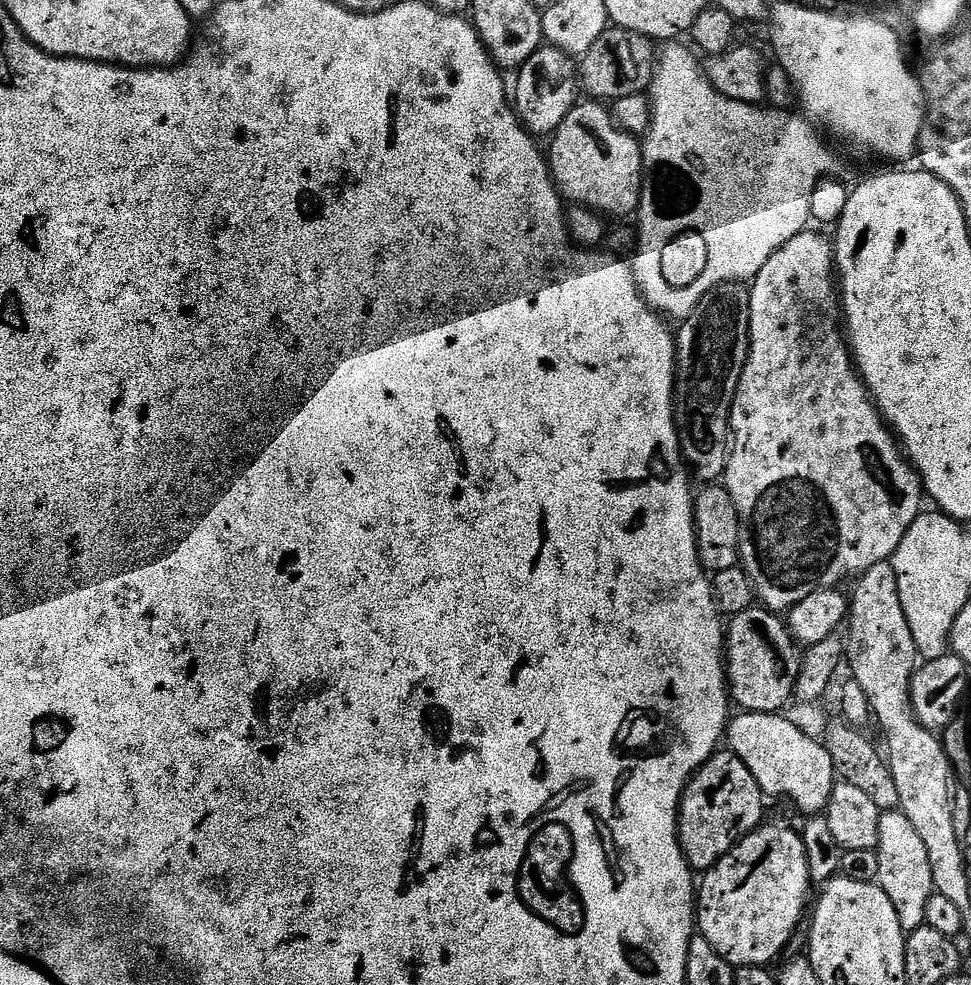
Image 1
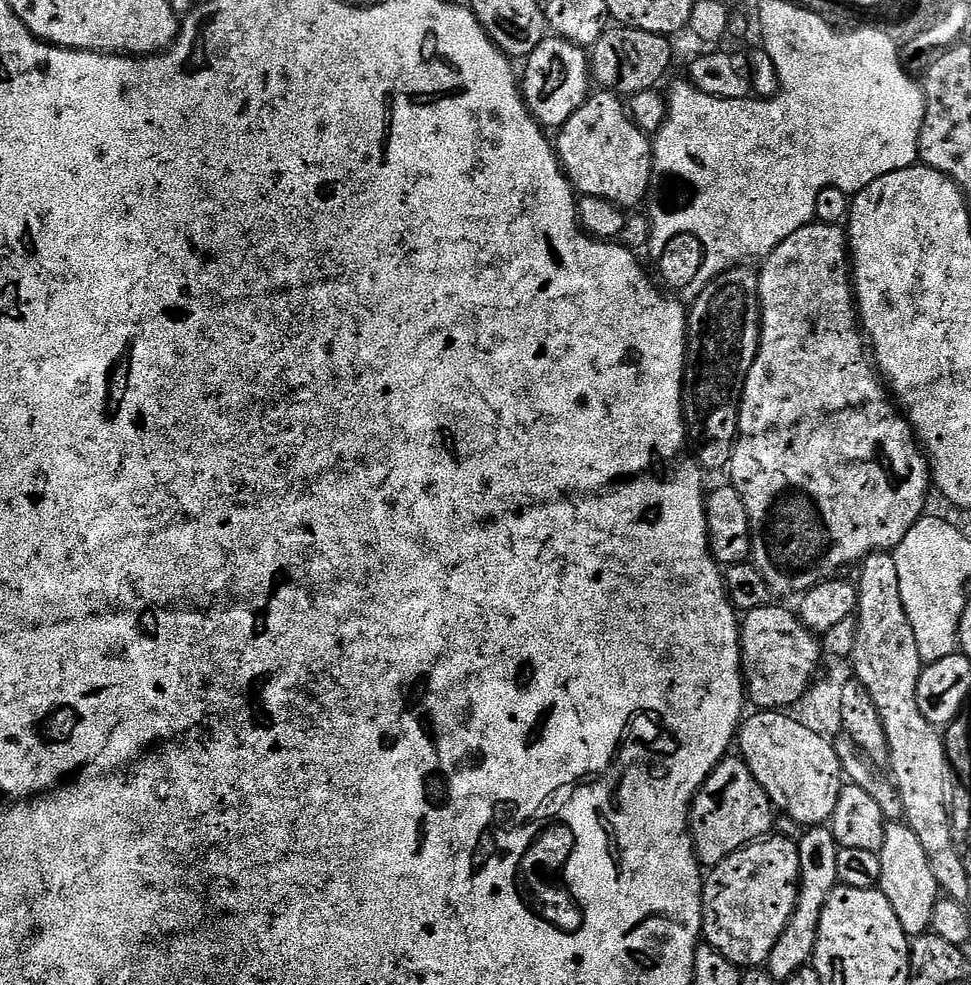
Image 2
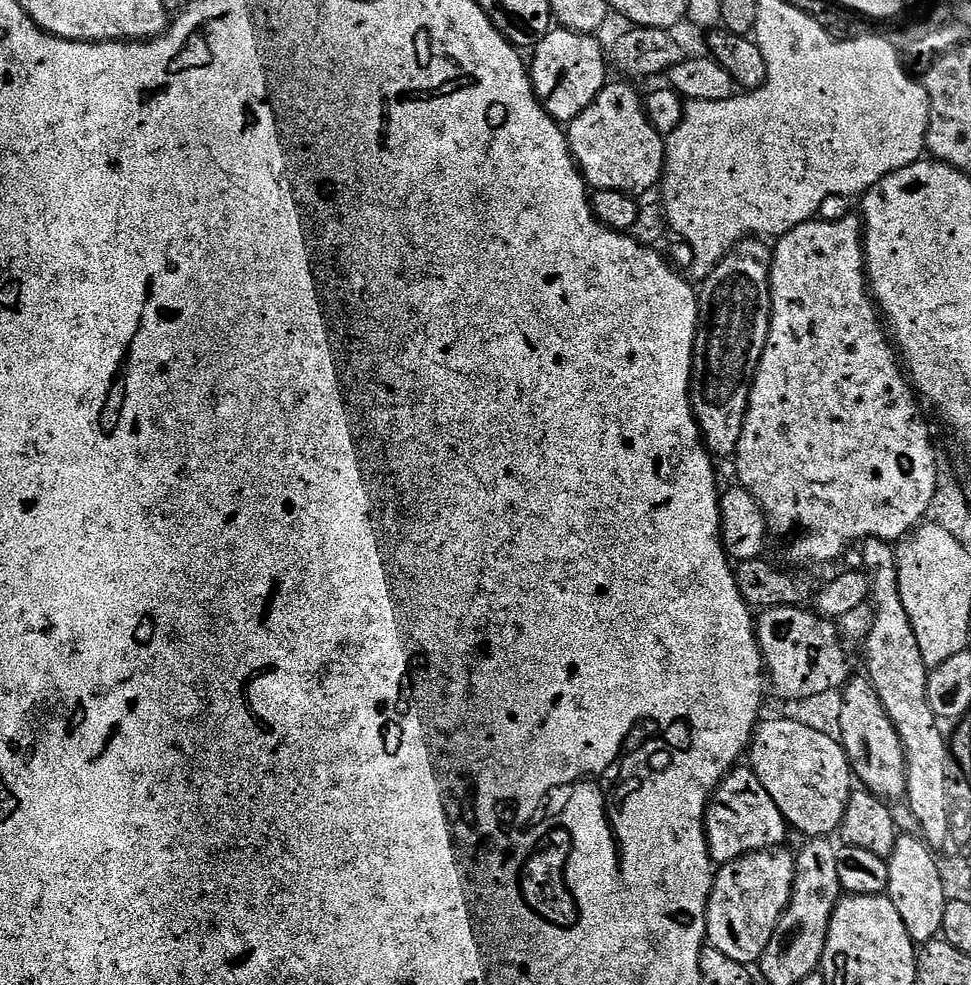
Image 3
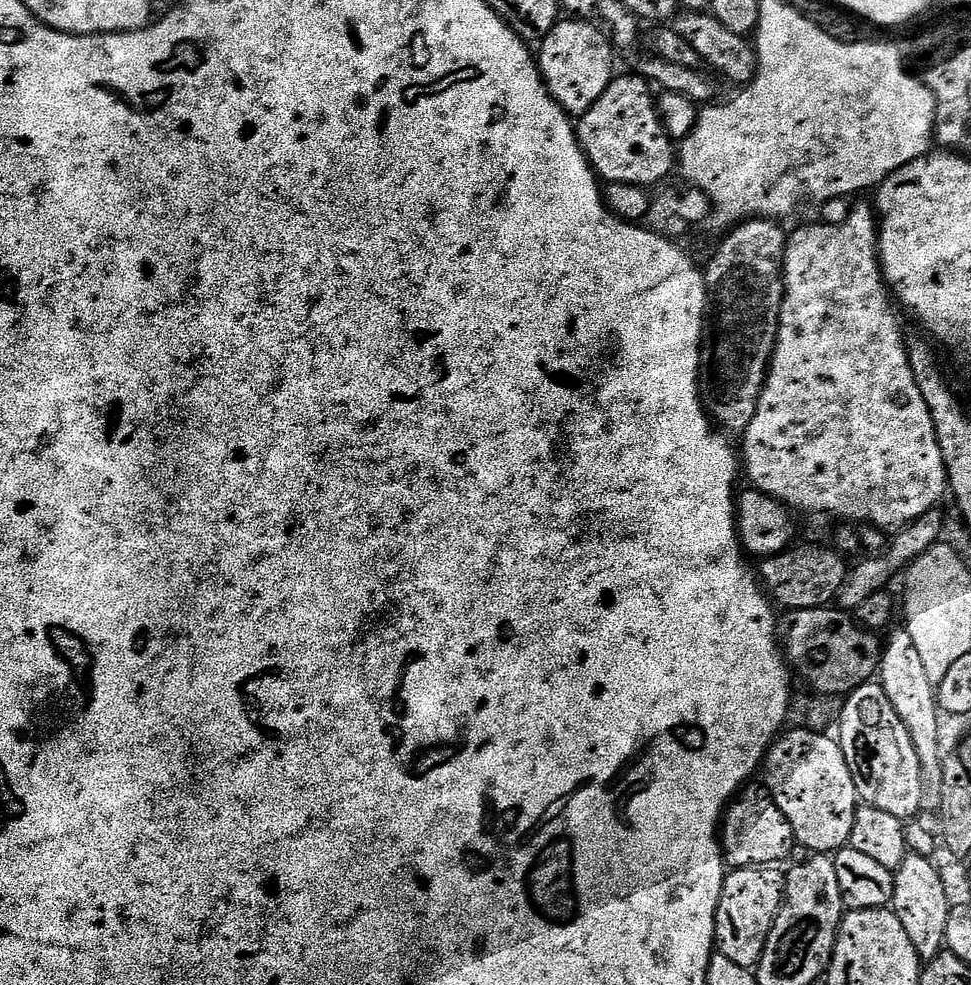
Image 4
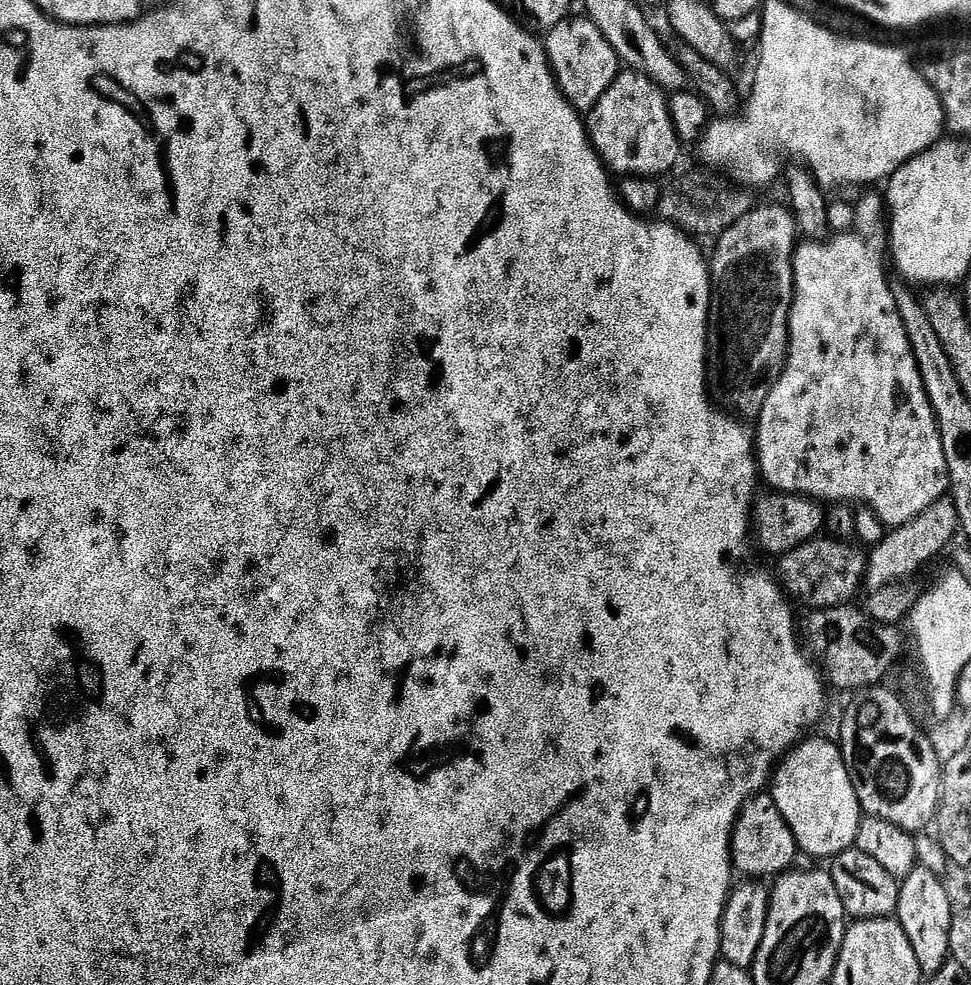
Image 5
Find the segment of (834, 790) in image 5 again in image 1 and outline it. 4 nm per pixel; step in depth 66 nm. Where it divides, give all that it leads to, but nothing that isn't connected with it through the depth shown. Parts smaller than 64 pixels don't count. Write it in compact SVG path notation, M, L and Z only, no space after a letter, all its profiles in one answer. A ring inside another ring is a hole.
M741 711L739 715L728 721L726 744L754 774L765 797L785 796L807 814L823 813L838 783L834 762L824 744L808 737L795 719L787 720L784 714Z

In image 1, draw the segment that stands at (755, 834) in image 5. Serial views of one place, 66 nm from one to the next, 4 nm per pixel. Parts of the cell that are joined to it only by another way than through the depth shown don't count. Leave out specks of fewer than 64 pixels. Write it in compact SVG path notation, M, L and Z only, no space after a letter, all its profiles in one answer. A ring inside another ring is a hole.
M731 750L717 751L716 755L711 756L688 781L684 787L684 796L680 800L678 839L680 849L688 859L688 865L700 874L713 868L743 836L749 836L754 829L765 823L764 803L766 803L764 791L758 786L754 774L746 770L744 763Z

